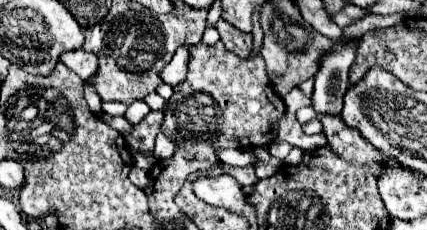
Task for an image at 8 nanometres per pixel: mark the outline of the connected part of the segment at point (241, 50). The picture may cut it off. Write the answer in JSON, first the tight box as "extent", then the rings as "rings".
{"extent":[216,19,252,59],"rings":[[[222,19],[218,21],[216,29],[218,29],[218,33],[222,37],[222,43],[226,45],[228,51],[236,53],[240,59],[250,59],[252,57],[252,35],[250,33],[242,33]]]}

